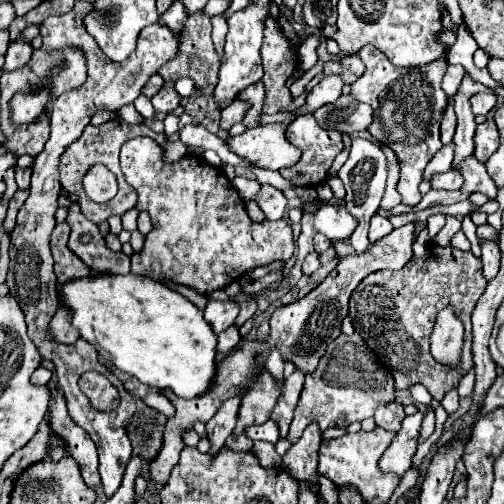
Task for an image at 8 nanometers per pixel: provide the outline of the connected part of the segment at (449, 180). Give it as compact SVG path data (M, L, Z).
M455 170L435 174L431 178L431 188L433 190L459 190L463 186L463 176L459 176Z

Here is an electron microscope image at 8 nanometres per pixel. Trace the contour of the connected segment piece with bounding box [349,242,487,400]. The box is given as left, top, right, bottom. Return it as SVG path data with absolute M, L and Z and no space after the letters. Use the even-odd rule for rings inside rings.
M427 244L427 256L411 260L403 270L389 272L379 270L361 280L349 300L349 316L353 320L355 332L373 348L381 362L389 368L397 390L407 390L413 384L423 384L433 398L441 400L457 382L467 374L473 364L471 314L477 300L481 298L487 280L483 276L483 266L473 252L463 252L451 246L439 248L437 244ZM451 306L457 318L465 326L463 352L457 368L447 368L433 360L429 350L429 338L435 326L437 314Z

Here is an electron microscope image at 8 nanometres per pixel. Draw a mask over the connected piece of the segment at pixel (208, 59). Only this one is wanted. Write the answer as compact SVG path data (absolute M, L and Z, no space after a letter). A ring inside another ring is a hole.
M195 12L187 18L187 24L185 28L181 30L179 34L179 52L173 60L169 60L165 66L161 66L159 74L167 80L167 82L175 82L183 76L187 78L193 78L199 92L209 96L213 90L215 90L215 84L217 84L217 72L219 72L219 54L213 46L213 40L211 40L211 22L209 22L209 16L205 16L203 12Z

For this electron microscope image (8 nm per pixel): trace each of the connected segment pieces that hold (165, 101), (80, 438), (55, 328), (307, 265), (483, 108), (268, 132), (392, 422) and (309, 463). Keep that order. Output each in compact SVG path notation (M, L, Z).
M163 86L153 98L151 98L151 104L155 108L155 112L171 112L175 110L179 104L181 104L181 96L175 92L175 88L167 88Z
M49 382L51 388L51 402L49 402L49 416L51 416L51 428L53 432L59 436L59 440L63 440L67 454L73 456L77 460L77 464L81 466L81 476L83 482L89 488L99 488L101 486L101 476L99 476L99 462L97 462L97 448L95 442L89 438L89 434L79 428L67 414L65 408L65 398L61 396L61 392L57 392L57 388L53 386L53 382Z
M57 310L55 316L51 318L51 324L49 324L49 332L51 336L61 342L61 344L75 344L75 340L79 338L79 332L71 326L71 312L67 310Z
M313 251L308 254L304 260L303 274L305 274L305 276L311 276L320 266L319 255L316 251Z
M475 94L471 96L471 108L475 116L487 116L489 110L495 106L497 98L493 94Z
M265 124L239 136L229 136L227 146L251 168L281 170L299 160L301 152L285 138L285 124Z
M391 402L391 404L381 404L377 410L375 410L375 424L381 426L381 428L387 428L391 432L397 432L401 428L401 422L405 418L405 412L403 412L403 404L399 402Z
M315 424L307 426L299 442L295 442L283 456L281 468L297 480L315 480L317 472L317 450L321 446L321 432Z

